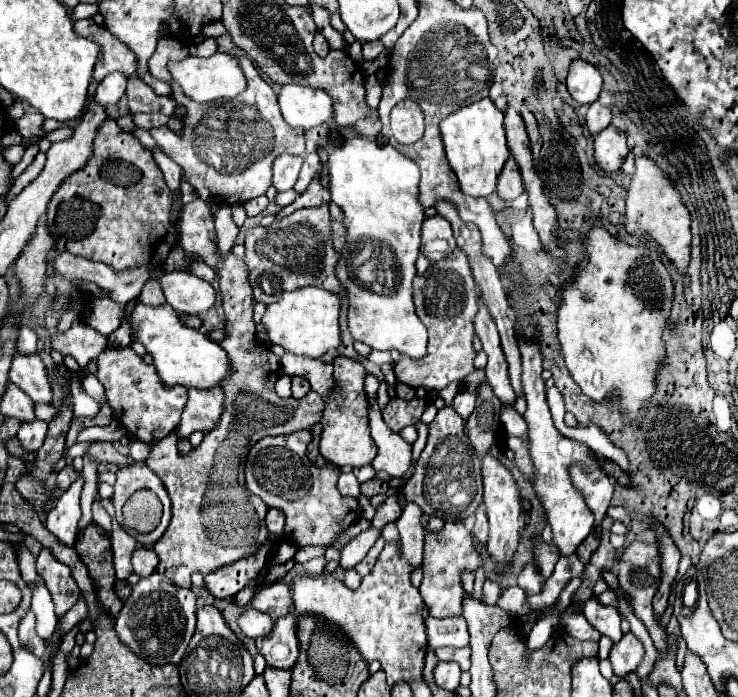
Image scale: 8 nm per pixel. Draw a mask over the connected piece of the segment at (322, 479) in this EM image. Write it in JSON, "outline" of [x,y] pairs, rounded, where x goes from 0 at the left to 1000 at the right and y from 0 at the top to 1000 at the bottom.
{"outline":[[[405,617],[383,626],[359,626],[340,640],[332,663],[332,694],[362,726],[373,726],[386,737],[386,775],[400,783],[446,783],[451,772],[486,746],[489,729],[481,714],[462,712],[457,703],[459,671],[454,666],[430,669],[416,657],[416,640],[424,626]]]}

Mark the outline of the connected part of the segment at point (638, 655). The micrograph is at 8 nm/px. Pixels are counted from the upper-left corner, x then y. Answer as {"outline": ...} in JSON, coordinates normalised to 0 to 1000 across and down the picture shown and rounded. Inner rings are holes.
{"outline":[[[858,907],[844,910],[844,915],[831,924],[831,933],[825,938],[825,947],[831,953],[831,964],[844,973],[852,964],[860,964],[863,953],[871,944],[871,924],[860,915]]]}

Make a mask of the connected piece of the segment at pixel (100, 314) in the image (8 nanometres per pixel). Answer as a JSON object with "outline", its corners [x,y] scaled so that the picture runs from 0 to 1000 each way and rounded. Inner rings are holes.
{"outline":[[[129,428],[123,436],[121,436],[121,445],[118,445],[118,465],[123,465],[129,473],[134,473],[137,479],[150,479],[156,476],[161,468],[164,468],[164,459],[167,459],[167,439],[159,436],[156,430],[150,428]]]}

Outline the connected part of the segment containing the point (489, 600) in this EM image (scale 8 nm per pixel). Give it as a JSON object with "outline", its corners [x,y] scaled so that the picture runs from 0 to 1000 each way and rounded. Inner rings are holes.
{"outline":[[[659,832],[654,839],[654,864],[664,869],[672,869],[682,846],[678,839],[667,832]]]}

